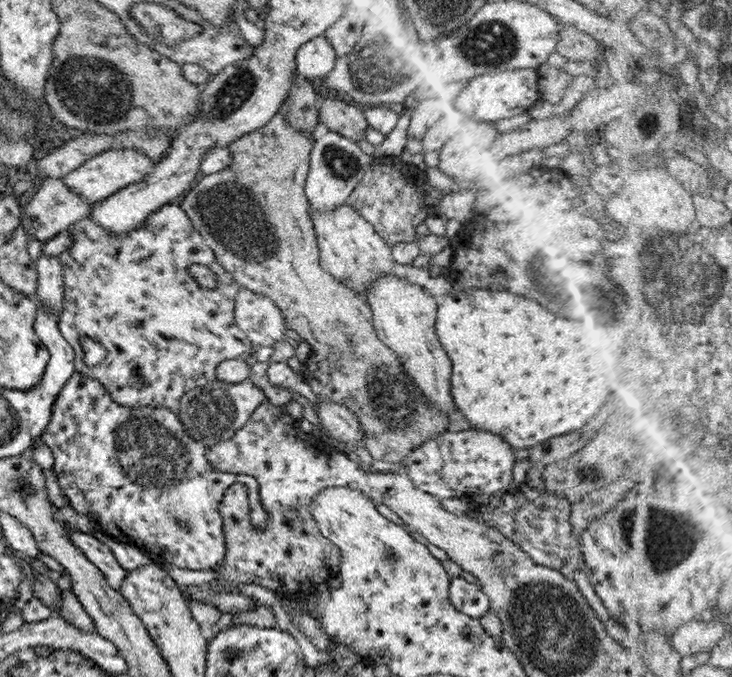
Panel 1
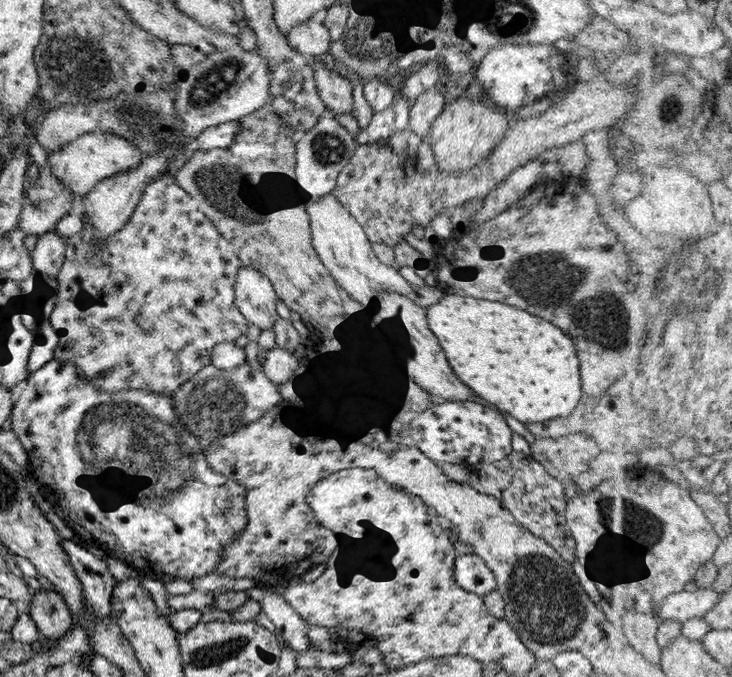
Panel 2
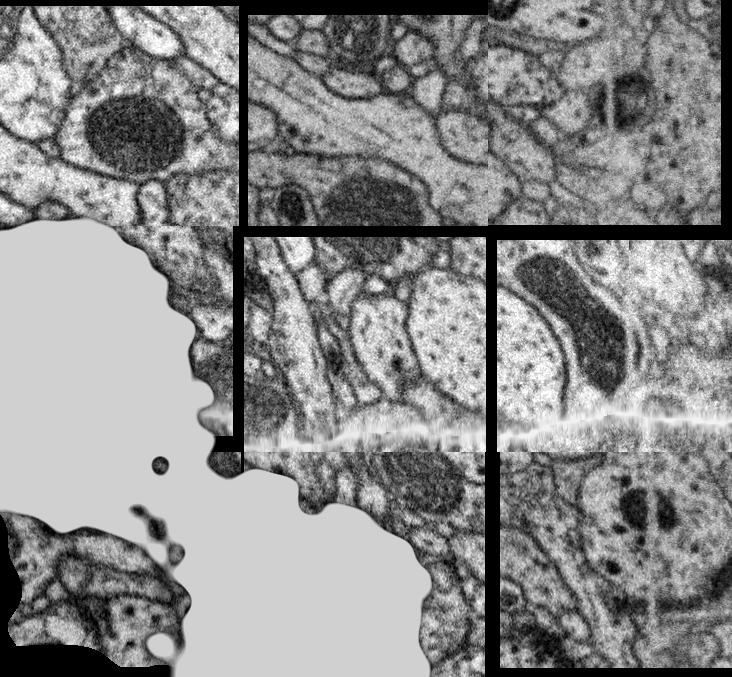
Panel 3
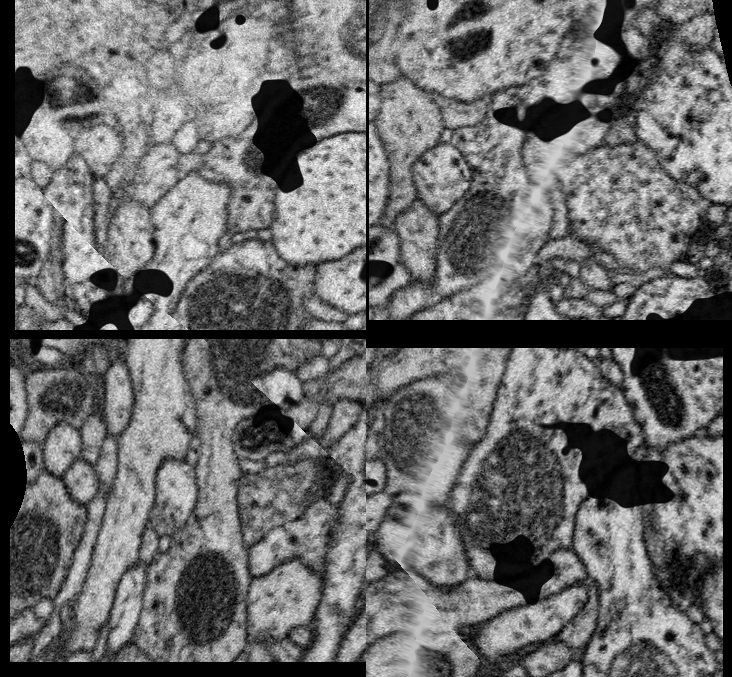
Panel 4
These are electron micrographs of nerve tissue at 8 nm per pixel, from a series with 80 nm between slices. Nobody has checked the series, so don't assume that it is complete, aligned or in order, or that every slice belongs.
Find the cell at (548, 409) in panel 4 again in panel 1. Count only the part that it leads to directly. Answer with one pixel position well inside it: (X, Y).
(131, 471)

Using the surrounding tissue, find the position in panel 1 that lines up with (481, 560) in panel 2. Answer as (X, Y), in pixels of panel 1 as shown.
(476, 585)

